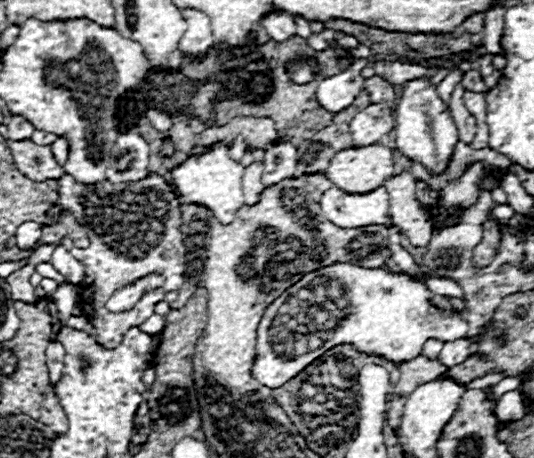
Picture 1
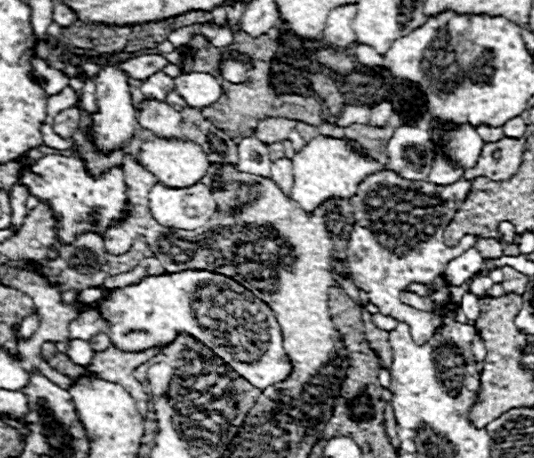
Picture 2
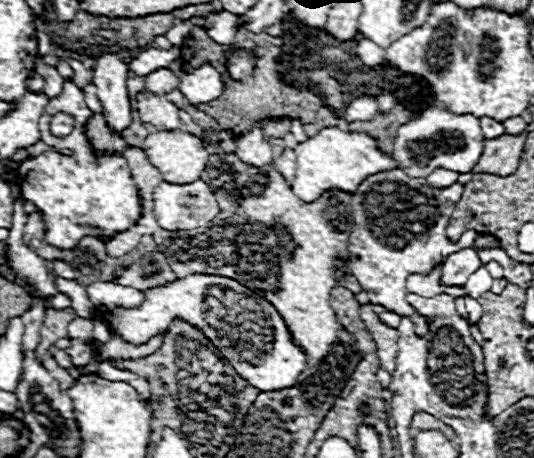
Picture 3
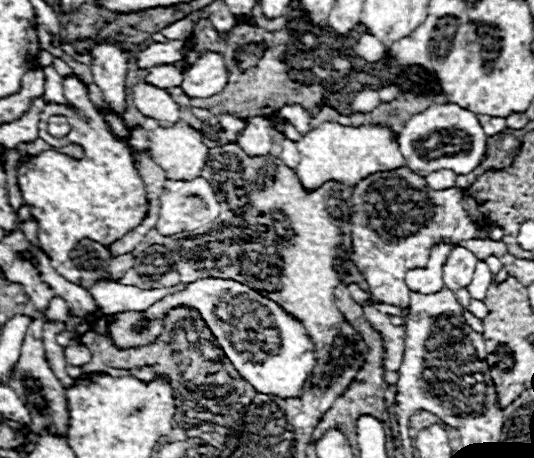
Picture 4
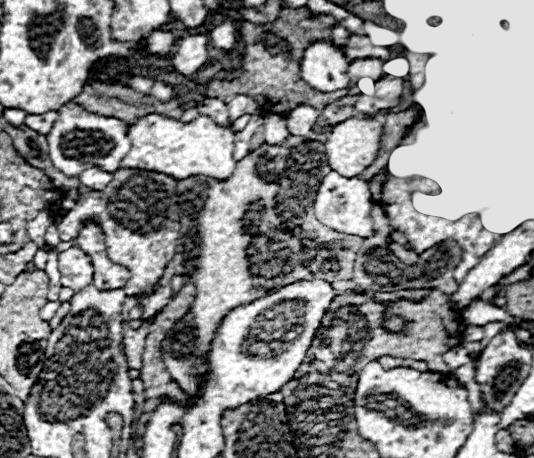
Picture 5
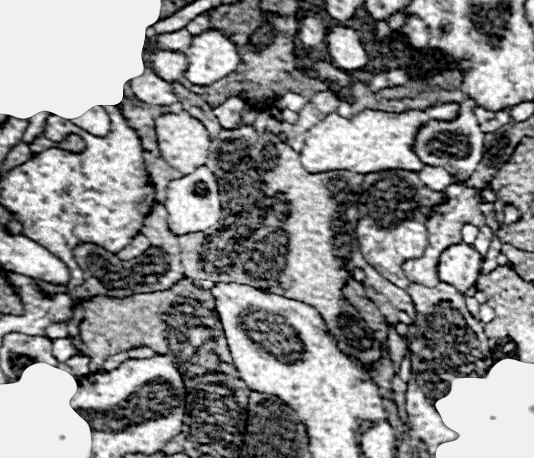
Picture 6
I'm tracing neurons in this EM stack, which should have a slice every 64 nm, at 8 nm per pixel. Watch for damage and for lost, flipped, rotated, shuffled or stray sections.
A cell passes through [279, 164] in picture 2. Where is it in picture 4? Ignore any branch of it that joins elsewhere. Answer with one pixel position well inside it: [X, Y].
[289, 157]

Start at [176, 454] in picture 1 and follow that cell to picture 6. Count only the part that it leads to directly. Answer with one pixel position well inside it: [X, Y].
[282, 348]

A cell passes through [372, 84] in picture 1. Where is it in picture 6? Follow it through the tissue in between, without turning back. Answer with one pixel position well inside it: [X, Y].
[171, 67]

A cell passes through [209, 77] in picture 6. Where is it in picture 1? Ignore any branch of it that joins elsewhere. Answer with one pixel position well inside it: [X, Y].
[335, 94]

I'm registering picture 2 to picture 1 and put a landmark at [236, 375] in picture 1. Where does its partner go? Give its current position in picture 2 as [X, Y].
[297, 375]

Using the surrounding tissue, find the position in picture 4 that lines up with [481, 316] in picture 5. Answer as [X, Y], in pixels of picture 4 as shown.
[52, 316]

